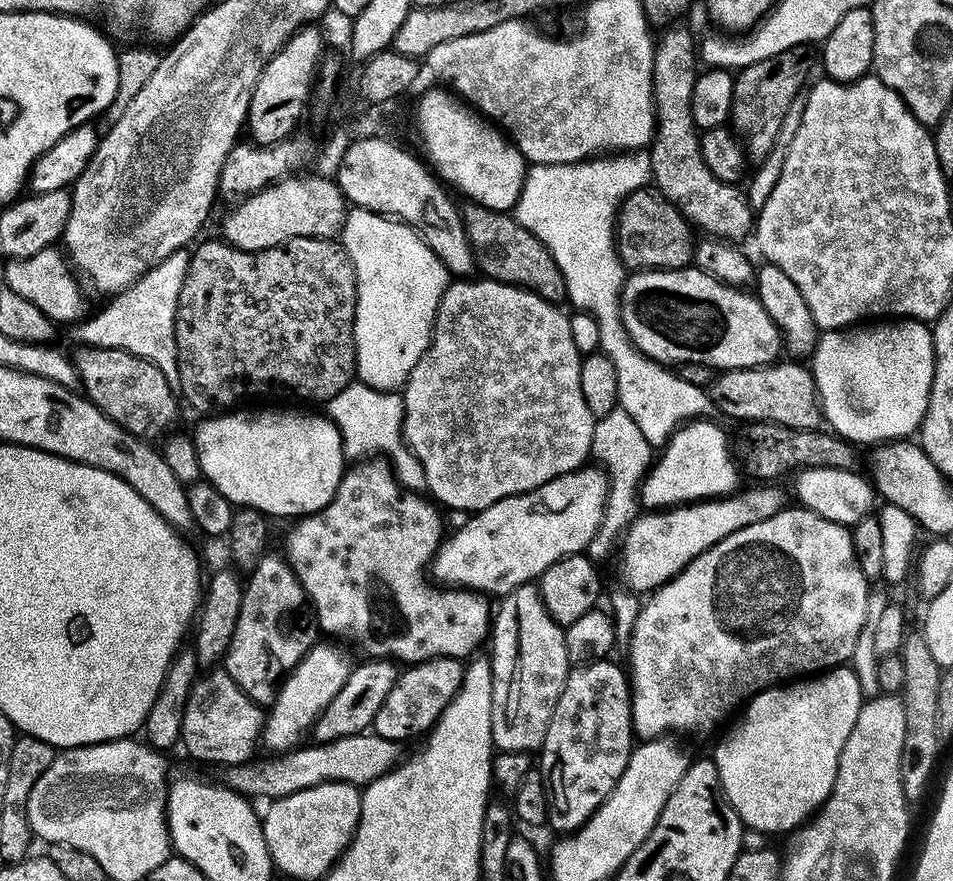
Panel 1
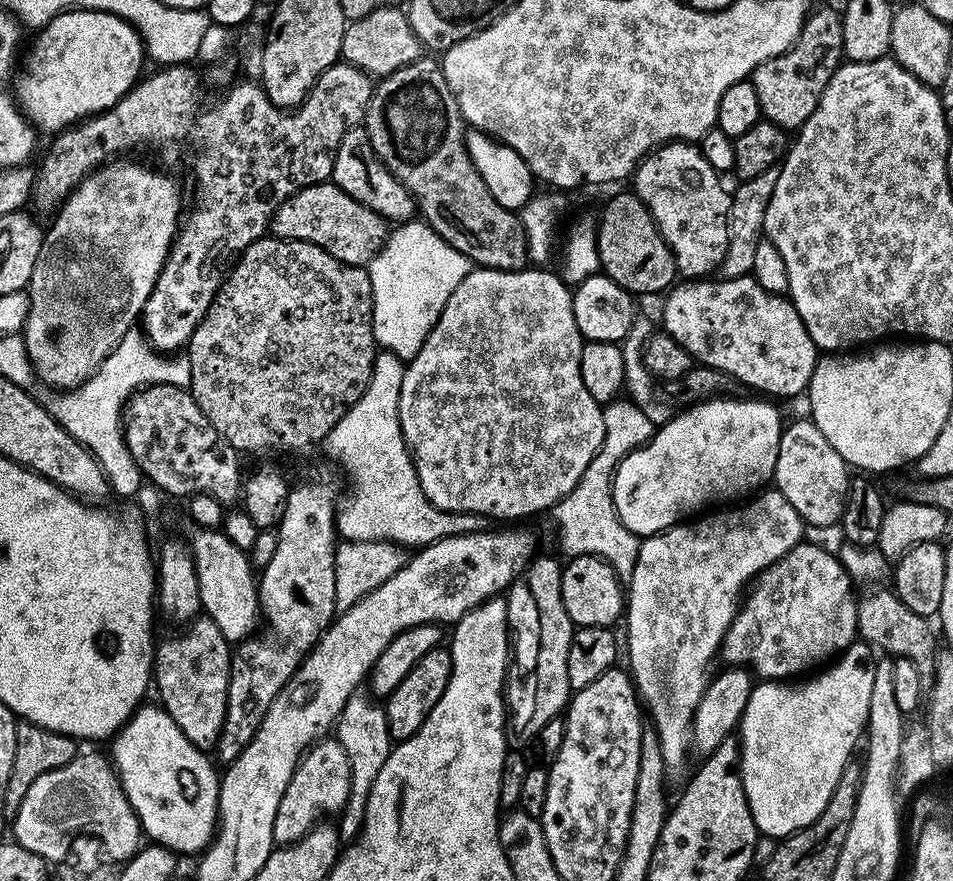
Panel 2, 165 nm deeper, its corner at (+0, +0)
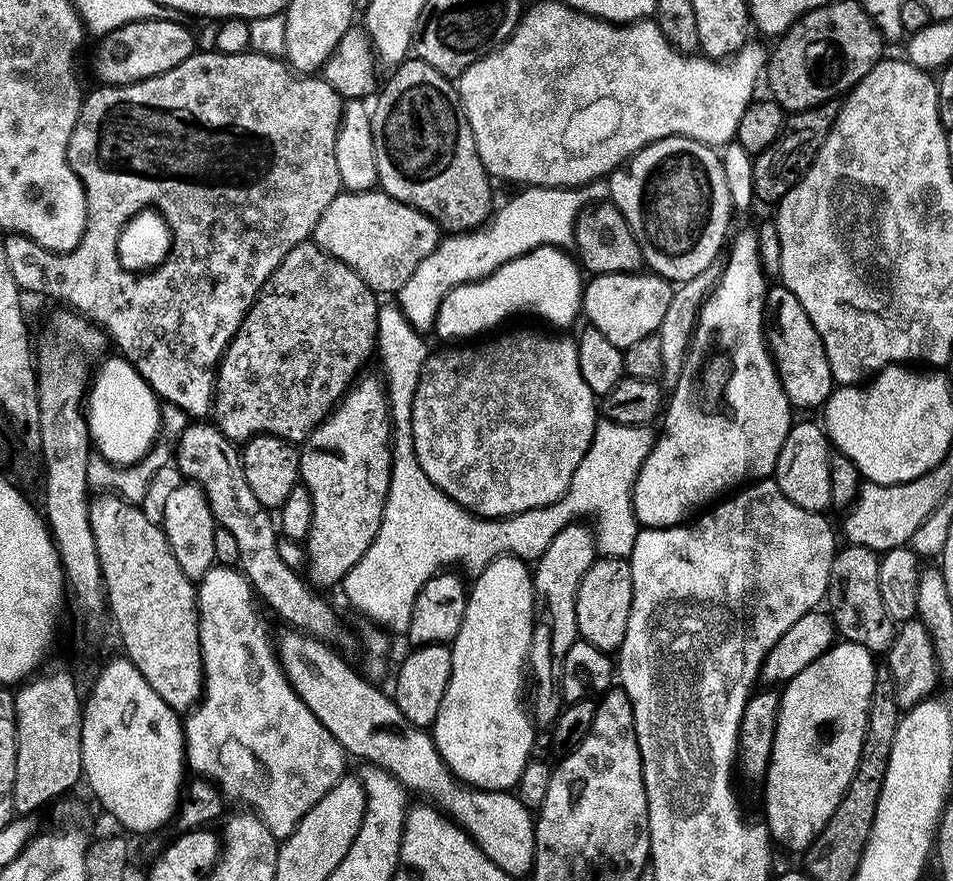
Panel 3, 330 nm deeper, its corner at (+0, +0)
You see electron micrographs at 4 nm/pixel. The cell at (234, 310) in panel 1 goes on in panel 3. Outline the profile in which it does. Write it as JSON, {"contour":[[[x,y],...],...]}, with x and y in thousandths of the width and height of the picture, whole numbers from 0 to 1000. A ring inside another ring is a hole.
{"contour":[[[320,275],[308,279],[300,293],[296,293],[294,301],[288,306],[288,311],[277,322],[268,341],[264,342],[264,350],[258,356],[258,361],[250,370],[246,384],[240,388],[235,404],[227,418],[227,447],[225,451],[225,480],[237,498],[244,502],[255,502],[264,495],[295,495],[298,499],[318,502],[323,494],[336,480],[348,469],[349,463],[357,457],[361,446],[375,430],[378,417],[386,409],[386,403],[391,403],[395,388],[395,352],[397,348],[396,333],[391,331],[376,311],[363,297],[350,293],[339,286],[329,275]]]}

